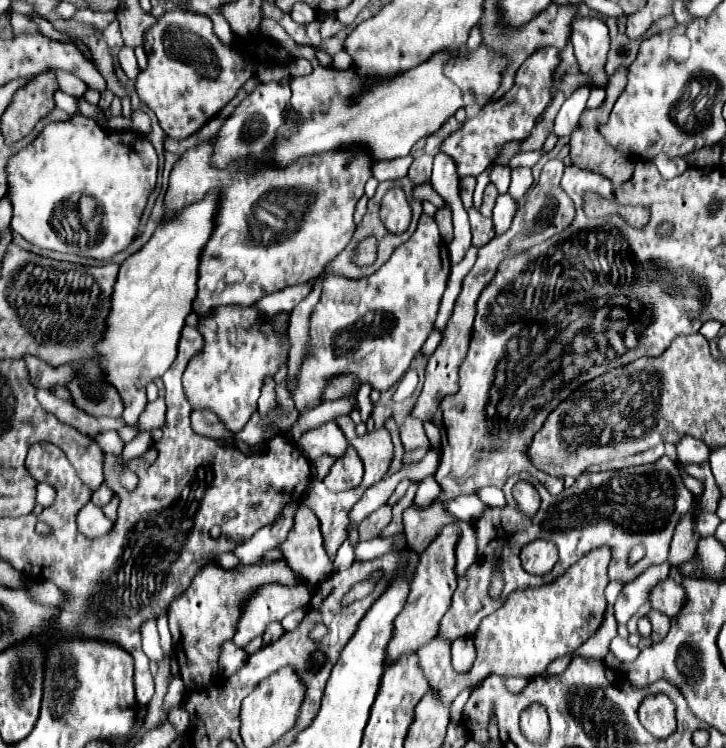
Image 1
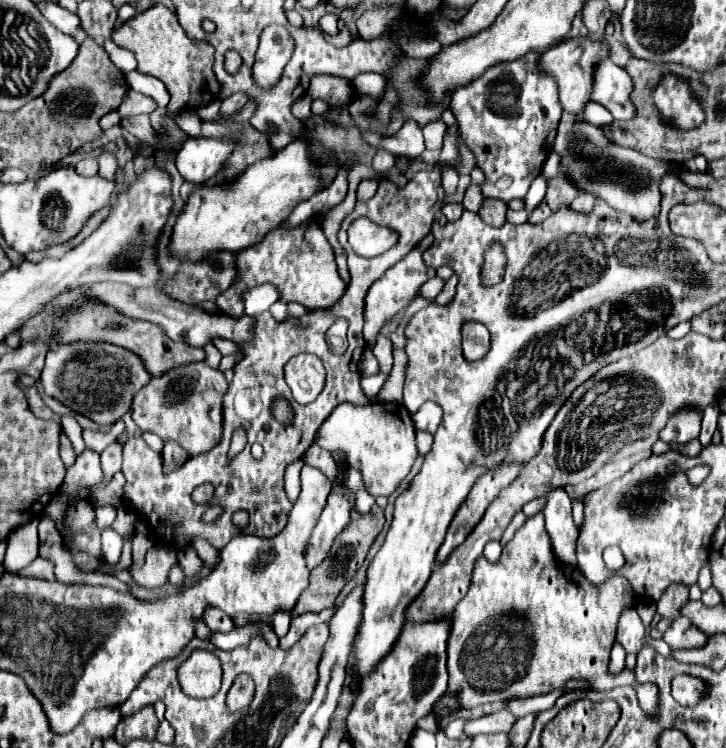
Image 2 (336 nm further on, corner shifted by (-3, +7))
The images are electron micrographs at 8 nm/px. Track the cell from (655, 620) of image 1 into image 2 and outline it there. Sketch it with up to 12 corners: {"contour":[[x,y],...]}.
{"contour":[[676,618],[664,632],[674,650],[704,646],[708,634]]}

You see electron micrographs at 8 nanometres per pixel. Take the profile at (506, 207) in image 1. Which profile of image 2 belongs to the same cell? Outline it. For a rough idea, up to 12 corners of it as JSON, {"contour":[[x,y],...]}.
{"contour":[[540,56],[496,64],[450,108],[486,198],[524,198],[562,116]]}

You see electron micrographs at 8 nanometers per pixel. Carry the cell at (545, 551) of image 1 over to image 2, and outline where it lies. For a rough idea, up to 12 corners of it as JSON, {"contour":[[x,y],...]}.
{"contour":[[542,514],[474,566],[446,696],[462,708],[586,680],[606,692],[620,614],[558,562]]}

